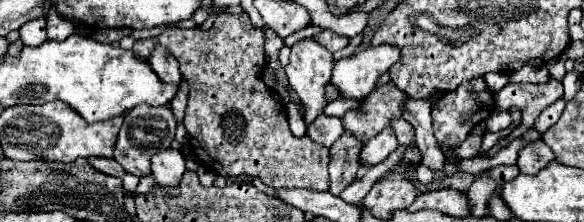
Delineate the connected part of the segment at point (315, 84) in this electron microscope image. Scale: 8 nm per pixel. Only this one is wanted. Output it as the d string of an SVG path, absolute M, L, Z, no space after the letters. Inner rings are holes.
M301 40L301 42L293 44L293 48L291 48L291 62L285 68L285 72L287 72L289 86L297 92L297 96L305 108L305 126L309 126L319 114L323 114L323 110L327 106L325 88L331 82L333 64L335 64L333 54L329 50L325 50L321 44L317 44L315 40Z

